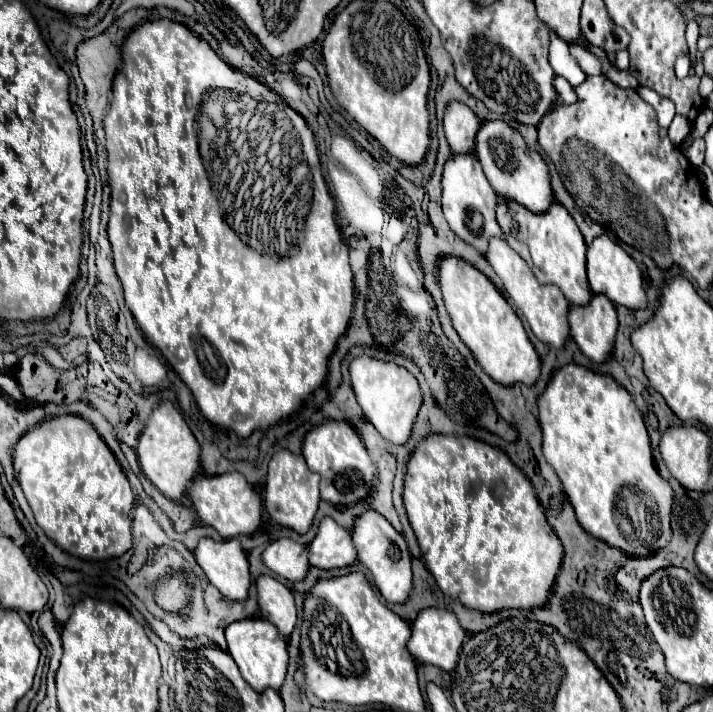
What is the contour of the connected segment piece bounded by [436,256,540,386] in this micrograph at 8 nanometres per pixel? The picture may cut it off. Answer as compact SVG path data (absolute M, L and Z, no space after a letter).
M442 256L436 270L452 326L484 372L504 386L534 384L540 376L540 358L528 340L520 318L514 314L506 298L494 288L494 284L472 264L456 256Z

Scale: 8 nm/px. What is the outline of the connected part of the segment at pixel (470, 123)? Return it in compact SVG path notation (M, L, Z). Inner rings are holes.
M450 102L444 110L444 132L454 154L472 152L474 138L480 128L476 114L462 102Z

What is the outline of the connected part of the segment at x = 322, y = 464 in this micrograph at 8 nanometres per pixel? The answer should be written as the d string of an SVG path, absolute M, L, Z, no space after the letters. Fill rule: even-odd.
M326 420L320 426L314 426L302 442L302 456L306 458L310 472L320 476L322 500L342 506L342 504L356 504L370 496L376 478L376 468L358 432L348 422Z

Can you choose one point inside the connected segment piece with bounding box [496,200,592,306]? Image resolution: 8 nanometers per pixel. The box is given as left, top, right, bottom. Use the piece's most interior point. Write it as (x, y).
(553, 245)

